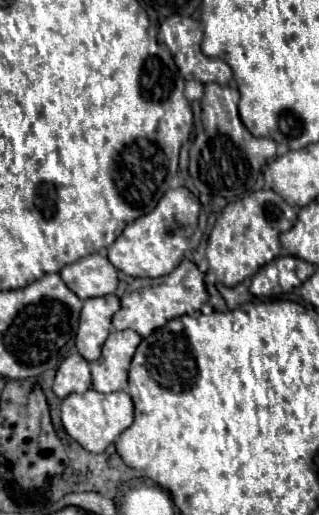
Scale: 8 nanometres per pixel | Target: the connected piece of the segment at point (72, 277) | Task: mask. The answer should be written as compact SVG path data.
M90 254L60 270L64 284L80 298L112 294L118 286L118 272L104 254Z

